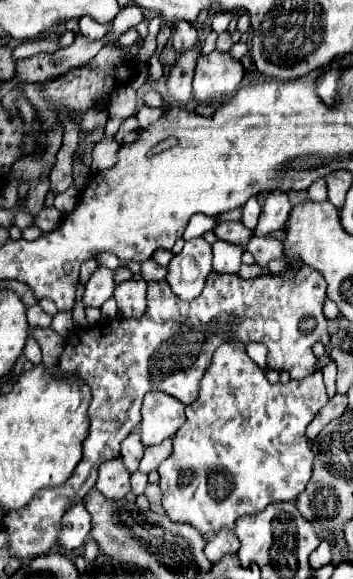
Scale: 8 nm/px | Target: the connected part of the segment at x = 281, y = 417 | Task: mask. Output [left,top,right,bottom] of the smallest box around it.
[157,342,327,536]

